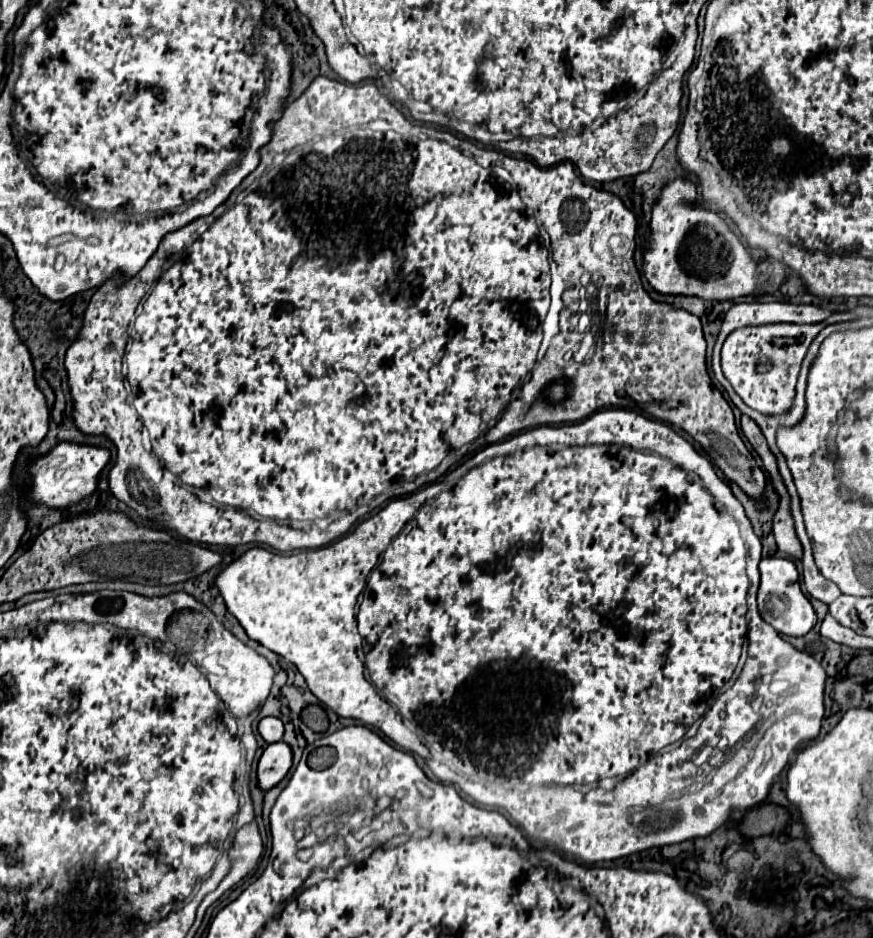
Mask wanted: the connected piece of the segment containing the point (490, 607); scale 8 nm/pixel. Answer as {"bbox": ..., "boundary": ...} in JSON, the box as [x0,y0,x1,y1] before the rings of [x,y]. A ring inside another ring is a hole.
{"bbox":[214,409,826,865],"boundary":[[[604,409],[604,411],[598,411],[598,413],[594,413],[594,415],[592,415],[592,417],[588,417],[588,419],[584,419],[584,421],[580,421],[580,423],[576,423],[576,425],[562,425],[562,427],[536,427],[536,429],[530,429],[530,431],[526,431],[526,433],[520,433],[520,435],[514,435],[514,437],[510,437],[510,439],[508,439],[508,441],[502,441],[502,443],[494,443],[494,445],[488,445],[488,447],[484,447],[484,449],[482,449],[482,451],[480,451],[480,453],[476,453],[476,455],[474,455],[474,457],[470,457],[470,459],[468,459],[468,461],[464,461],[464,463],[462,463],[462,465],[458,465],[458,467],[456,467],[456,469],[454,469],[454,471],[450,471],[450,473],[446,473],[446,475],[444,475],[444,477],[442,477],[442,479],[440,479],[440,481],[438,481],[438,483],[432,483],[432,485],[428,485],[428,487],[426,487],[426,489],[420,489],[420,491],[416,491],[416,493],[412,493],[412,495],[408,495],[408,497],[402,497],[402,499],[394,499],[394,501],[392,501],[392,503],[388,503],[388,505],[386,505],[386,507],[384,507],[384,509],[382,509],[382,511],[378,511],[378,513],[376,513],[376,515],[374,515],[374,517],[370,517],[370,519],[366,519],[366,521],[362,521],[362,523],[360,523],[360,525],[356,525],[356,527],[354,527],[354,529],[352,529],[352,531],[350,531],[350,533],[348,533],[348,535],[344,535],[344,537],[340,537],[340,539],[336,539],[336,541],[332,541],[332,543],[330,543],[330,545],[326,545],[326,547],[320,547],[320,549],[312,549],[312,551],[300,551],[300,553],[294,553],[294,555],[280,555],[280,553],[272,553],[272,551],[268,551],[268,549],[264,549],[264,547],[252,547],[252,549],[248,549],[248,551],[246,551],[246,553],[242,553],[242,555],[240,555],[240,557],[238,557],[238,559],[234,559],[234,561],[230,561],[230,563],[228,563],[228,565],[224,565],[224,567],[222,567],[222,571],[220,571],[220,573],[218,573],[218,575],[216,575],[216,577],[214,577],[214,585],[216,585],[216,587],[218,587],[218,589],[220,589],[220,595],[222,595],[222,597],[224,597],[224,603],[226,603],[226,607],[228,607],[228,611],[230,611],[230,613],[232,613],[232,615],[234,615],[234,617],[236,617],[236,619],[238,619],[238,621],[240,621],[240,625],[242,625],[242,627],[244,627],[244,631],[246,631],[246,633],[248,633],[248,637],[250,637],[250,639],[254,639],[254,641],[258,641],[258,643],[262,643],[262,645],[264,645],[264,647],[268,647],[268,649],[270,649],[270,651],[274,651],[274,653],[278,653],[278,655],[280,655],[280,657],[284,657],[284,659],[286,659],[286,661],[290,661],[290,663],[294,663],[294,665],[296,665],[296,667],[298,667],[298,671],[300,671],[300,673],[302,673],[302,675],[304,675],[304,679],[306,679],[306,685],[308,685],[308,689],[310,689],[310,691],[312,691],[312,693],[314,693],[314,695],[316,695],[316,697],[318,697],[318,699],[320,699],[320,701],[322,701],[322,703],[324,703],[324,705],[326,705],[326,707],[330,707],[330,709],[332,709],[332,711],[334,711],[334,713],[336,713],[336,715],[340,715],[340,717],[350,717],[350,719],[358,719],[358,721],[362,721],[362,723],[366,723],[366,725],[372,725],[372,727],[378,727],[378,729],[380,729],[380,731],[382,731],[382,733],[384,733],[384,735],[386,735],[386,737],[388,737],[388,739],[392,739],[392,741],[394,741],[394,743],[396,743],[396,745],[400,745],[400,747],[402,747],[402,749],[404,749],[404,751],[408,751],[408,753],[416,753],[416,755],[420,755],[420,757],[422,757],[422,759],[424,759],[424,761],[430,761],[430,751],[428,751],[428,747],[430,747],[430,749],[436,749],[436,751],[438,751],[438,753],[441,753],[441,755],[442,755],[442,756],[441,756],[441,761],[438,761],[438,766],[436,766],[436,770],[435,770],[435,769],[434,769],[434,771],[432,771],[432,775],[433,775],[433,776],[432,776],[432,780],[433,780],[433,781],[435,781],[435,782],[440,782],[440,783],[451,783],[451,784],[452,784],[452,786],[453,786],[453,787],[454,787],[454,788],[455,788],[455,789],[456,789],[456,790],[457,790],[457,791],[458,791],[458,793],[459,793],[459,794],[460,794],[460,796],[461,796],[461,797],[462,797],[462,798],[467,798],[467,799],[465,799],[465,800],[467,800],[467,801],[469,801],[469,802],[470,802],[470,803],[474,803],[474,804],[475,804],[475,805],[478,805],[478,806],[480,806],[480,807],[484,807],[484,808],[486,808],[486,809],[490,809],[490,810],[491,810],[491,805],[494,805],[494,808],[496,808],[496,809],[498,809],[498,810],[499,810],[499,812],[500,812],[500,813],[501,813],[501,814],[503,814],[503,816],[505,816],[505,817],[506,817],[506,818],[507,818],[507,819],[508,819],[508,820],[509,820],[509,821],[510,821],[510,822],[511,822],[511,823],[515,823],[515,824],[516,824],[516,825],[517,825],[517,826],[518,826],[518,827],[519,827],[519,829],[522,829],[522,833],[524,833],[524,834],[525,834],[525,835],[526,835],[526,837],[528,837],[528,841],[530,841],[530,843],[534,843],[534,845],[540,845],[540,841],[542,841],[542,843],[544,843],[544,845],[546,845],[546,847],[552,847],[552,851],[556,851],[556,853],[560,853],[560,855],[562,855],[562,857],[568,857],[568,859],[574,859],[574,861],[578,861],[578,863],[582,863],[582,865],[594,865],[594,863],[598,863],[598,861],[612,861],[612,859],[618,859],[618,857],[626,857],[626,855],[630,855],[630,853],[638,853],[638,851],[644,851],[644,849],[650,849],[650,847],[664,847],[664,845],[672,845],[672,843],[682,843],[682,841],[686,841],[686,839],[694,839],[694,837],[706,837],[706,835],[710,835],[710,833],[712,833],[712,831],[716,831],[716,829],[718,829],[718,827],[720,827],[720,825],[724,825],[724,823],[726,823],[726,821],[728,821],[728,817],[730,817],[730,815],[732,815],[732,811],[738,811],[738,809],[740,809],[740,811],[744,811],[744,809],[750,809],[750,807],[754,807],[754,805],[758,805],[758,803],[762,803],[762,801],[764,801],[764,799],[766,799],[766,795],[768,795],[768,793],[770,793],[770,787],[772,787],[772,783],[774,783],[774,779],[776,779],[776,777],[778,777],[778,775],[780,775],[780,773],[782,773],[782,769],[784,769],[784,767],[786,767],[786,765],[788,765],[788,761],[790,761],[790,755],[792,755],[792,753],[794,753],[794,751],[796,751],[796,749],[798,749],[798,747],[800,747],[800,745],[802,745],[802,743],[806,743],[806,741],[814,741],[814,739],[816,739],[816,737],[818,737],[818,733],[820,733],[820,729],[821,729],[821,722],[822,722],[822,719],[823,719],[823,717],[824,717],[824,681],[826,681],[826,673],[824,673],[824,669],[822,669],[822,667],[820,667],[820,665],[818,665],[818,661],[814,661],[814,657],[810,657],[810,655],[806,655],[806,653],[800,653],[800,651],[796,651],[796,649],[794,649],[794,647],[792,647],[792,645],[790,645],[790,643],[788,643],[788,641],[784,641],[784,639],[782,639],[782,637],[780,637],[780,635],[778,635],[778,633],[776,633],[776,629],[774,629],[774,627],[772,627],[772,625],[768,625],[768,623],[764,623],[764,619],[762,619],[762,617],[760,617],[760,613],[758,613],[758,607],[756,607],[756,591],[758,591],[758,583],[760,583],[760,571],[758,571],[758,563],[760,563],[760,559],[762,559],[762,545],[760,545],[760,539],[758,539],[758,537],[756,537],[756,535],[754,535],[754,531],[752,531],[752,525],[750,525],[750,521],[748,521],[748,517],[746,517],[746,513],[744,513],[744,507],[742,507],[742,503],[740,503],[740,501],[738,501],[738,499],[736,499],[736,497],[734,497],[734,493],[732,493],[732,491],[731,491],[731,488],[730,488],[730,486],[729,486],[729,484],[728,484],[728,483],[727,483],[727,482],[725,482],[725,481],[722,481],[722,479],[720,479],[720,477],[718,477],[718,475],[716,475],[716,469],[714,469],[714,467],[712,467],[712,463],[708,463],[708,461],[706,461],[706,459],[704,459],[704,457],[702,457],[702,455],[698,455],[698,453],[696,453],[696,449],[694,449],[694,447],[692,447],[692,445],[690,445],[690,443],[688,443],[688,441],[686,441],[686,439],[684,439],[684,437],[680,437],[680,435],[678,435],[678,433],[674,433],[674,431],[672,431],[672,429],[670,429],[670,427],[668,427],[668,425],[666,425],[666,423],[660,423],[660,421],[654,421],[654,419],[648,419],[648,417],[644,417],[644,415],[640,415],[640,413],[634,413],[634,411],[626,411],[626,409]],[[536,445],[550,445],[550,449],[526,449],[526,447],[536,447]],[[380,555],[382,555],[382,563],[380,563],[380,565],[378,565],[378,569],[374,569],[374,575],[372,575],[372,577],[370,577],[370,581],[368,581],[368,589],[366,589],[366,591],[364,591],[364,601],[362,601],[362,605],[360,605],[360,599],[362,599],[362,597],[360,597],[360,595],[362,595],[362,589],[364,589],[364,585],[366,585],[366,579],[368,579],[368,573],[370,573],[370,569],[372,569],[372,567],[374,567],[374,565],[376,565],[376,561],[378,561],[378,557],[380,557]],[[362,639],[364,639],[364,655],[366,655],[366,657],[364,657],[364,663],[366,663],[366,669],[368,669],[368,671],[370,671],[370,681],[372,681],[372,683],[368,683],[368,679],[366,679],[366,677],[364,677],[364,665],[362,665],[362,661],[360,661],[360,659],[358,659],[358,653],[356,653],[356,647],[358,647],[358,645],[360,645],[360,643],[362,643]],[[769,702],[770,702],[770,705],[771,705],[771,704],[773,704],[773,705],[774,705],[774,706],[775,706],[775,707],[776,707],[776,705],[780,705],[780,719],[778,719],[778,721],[776,721],[776,723],[772,723],[772,725],[770,725],[770,729],[768,729],[768,731],[766,731],[766,733],[764,733],[764,735],[762,735],[762,739],[760,739],[760,741],[758,741],[758,743],[756,743],[756,747],[754,747],[754,749],[752,749],[752,751],[748,751],[748,757],[744,757],[744,759],[740,759],[740,763],[738,763],[738,761],[736,761],[736,753],[734,753],[734,755],[732,755],[732,759],[730,759],[730,765],[718,765],[718,767],[714,767],[714,775],[712,775],[712,771],[710,771],[710,769],[708,769],[708,771],[706,771],[706,769],[700,769],[700,767],[696,767],[696,765],[694,765],[694,763],[692,763],[692,757],[696,757],[696,753],[698,753],[698,749],[696,749],[696,747],[692,747],[692,739],[694,739],[694,737],[693,737],[693,736],[694,736],[694,735],[695,735],[695,734],[696,734],[696,732],[697,732],[697,730],[698,730],[698,728],[699,728],[699,729],[700,729],[700,727],[702,727],[702,725],[706,725],[706,727],[708,727],[708,743],[717,743],[717,738],[719,738],[719,739],[721,739],[721,741],[723,741],[723,742],[724,742],[724,743],[727,743],[727,744],[726,744],[726,745],[727,745],[727,747],[729,747],[729,748],[730,748],[730,747],[732,747],[732,746],[734,746],[734,745],[735,745],[735,744],[736,744],[736,743],[737,743],[737,742],[738,742],[738,741],[739,741],[739,740],[740,740],[740,739],[742,739],[742,738],[743,738],[743,737],[744,737],[744,736],[745,736],[745,735],[746,735],[746,734],[747,734],[747,733],[748,733],[748,732],[749,732],[749,731],[750,731],[750,730],[751,730],[751,729],[752,729],[752,728],[753,728],[753,727],[754,727],[754,726],[755,726],[755,725],[756,725],[756,723],[757,723],[757,722],[758,722],[758,721],[757,721],[757,720],[759,720],[759,719],[760,719],[760,717],[761,717],[761,713],[756,713],[756,712],[760,712],[760,708],[761,708],[761,707],[762,707],[762,706],[763,706],[763,705],[765,705],[765,704],[767,704],[767,703],[768,703],[768,704],[769,704]],[[682,737],[686,737],[686,738],[689,738],[689,739],[686,739],[686,740],[685,740],[685,741],[683,741],[683,743],[682,743],[682,744],[681,744],[681,745],[680,745],[680,747],[678,747],[678,749],[674,749],[674,751],[669,751],[669,750],[671,750],[671,749],[673,749],[673,743],[674,743],[674,741],[678,741],[678,739],[682,739]],[[662,747],[666,747],[666,749],[665,749],[665,751],[666,751],[666,752],[668,752],[668,753],[660,753],[660,749],[662,749]],[[694,781],[698,781],[698,787],[690,787],[690,785],[692,785],[692,783],[694,783]]]}

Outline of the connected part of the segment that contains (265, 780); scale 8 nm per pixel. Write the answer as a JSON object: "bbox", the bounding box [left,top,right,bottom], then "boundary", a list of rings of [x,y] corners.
{"bbox":[258,741,292,791],"boundary":[[[284,741],[272,743],[264,749],[258,763],[258,785],[268,791],[280,783],[292,767],[292,747]]]}

